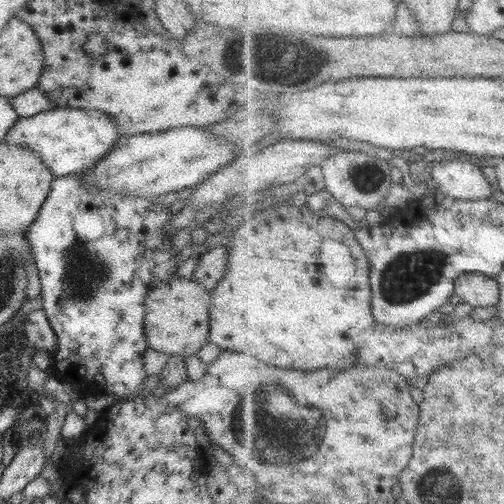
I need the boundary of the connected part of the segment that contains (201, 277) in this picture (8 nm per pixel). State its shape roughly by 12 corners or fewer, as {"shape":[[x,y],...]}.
{"shape":[[222,239],[202,251],[192,276],[212,291],[227,267]]}

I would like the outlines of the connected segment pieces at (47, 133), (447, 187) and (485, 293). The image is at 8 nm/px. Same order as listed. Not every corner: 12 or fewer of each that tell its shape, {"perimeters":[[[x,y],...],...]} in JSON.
{"perimeters":[[[54,107],[18,119],[3,142],[51,174],[83,173],[111,149],[116,121]],[[476,162],[433,163],[445,196],[480,200],[494,194]],[[466,273],[457,295],[474,308],[501,302],[501,284],[487,274]]]}

